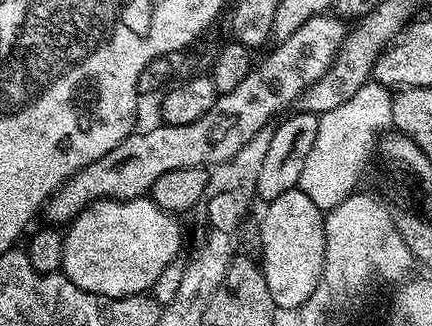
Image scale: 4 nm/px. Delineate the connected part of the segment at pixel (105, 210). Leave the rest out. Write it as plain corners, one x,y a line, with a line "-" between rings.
141,196
139,198
101,198
98,202
91,202
79,216
72,219
64,234
64,251
62,252
62,272
71,280
78,288
82,288
91,294
98,296
106,296
107,298
129,298
135,294
148,294
152,286
158,280
158,276
162,276
162,272
166,272
166,268
171,262
177,261
181,257
180,249
186,246
186,230
180,227
181,219
175,214
166,212
162,208
158,208
158,204
154,204
151,197

